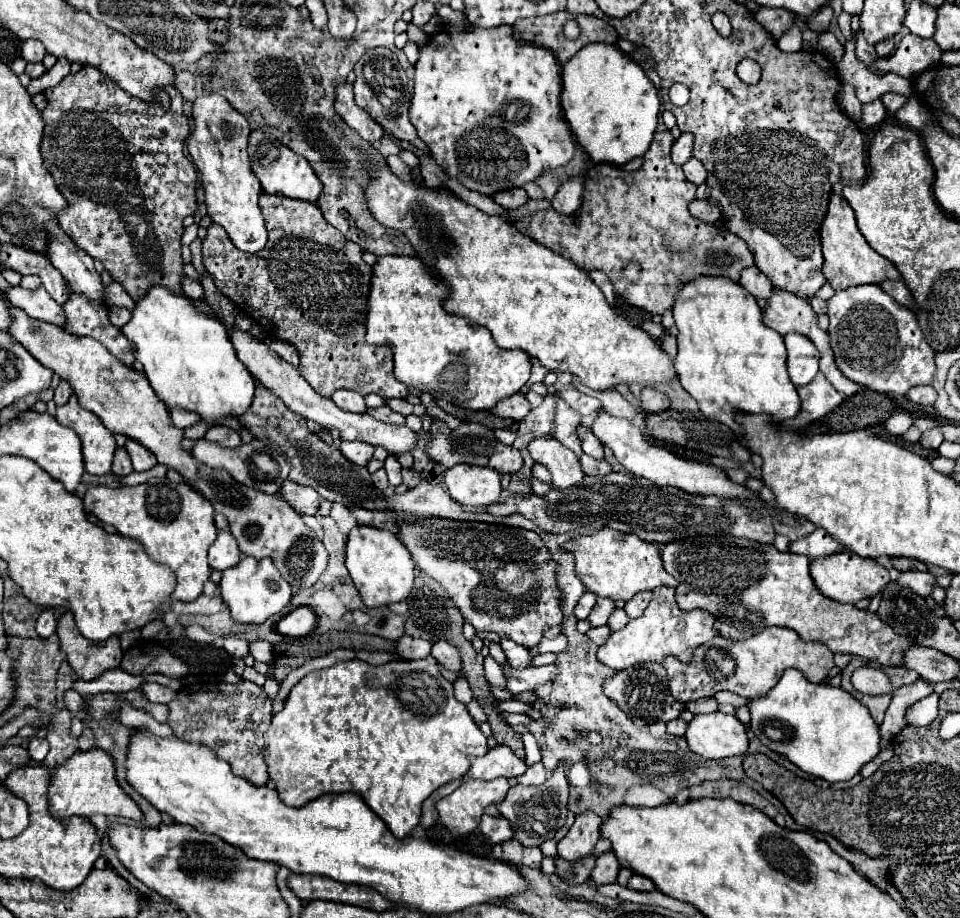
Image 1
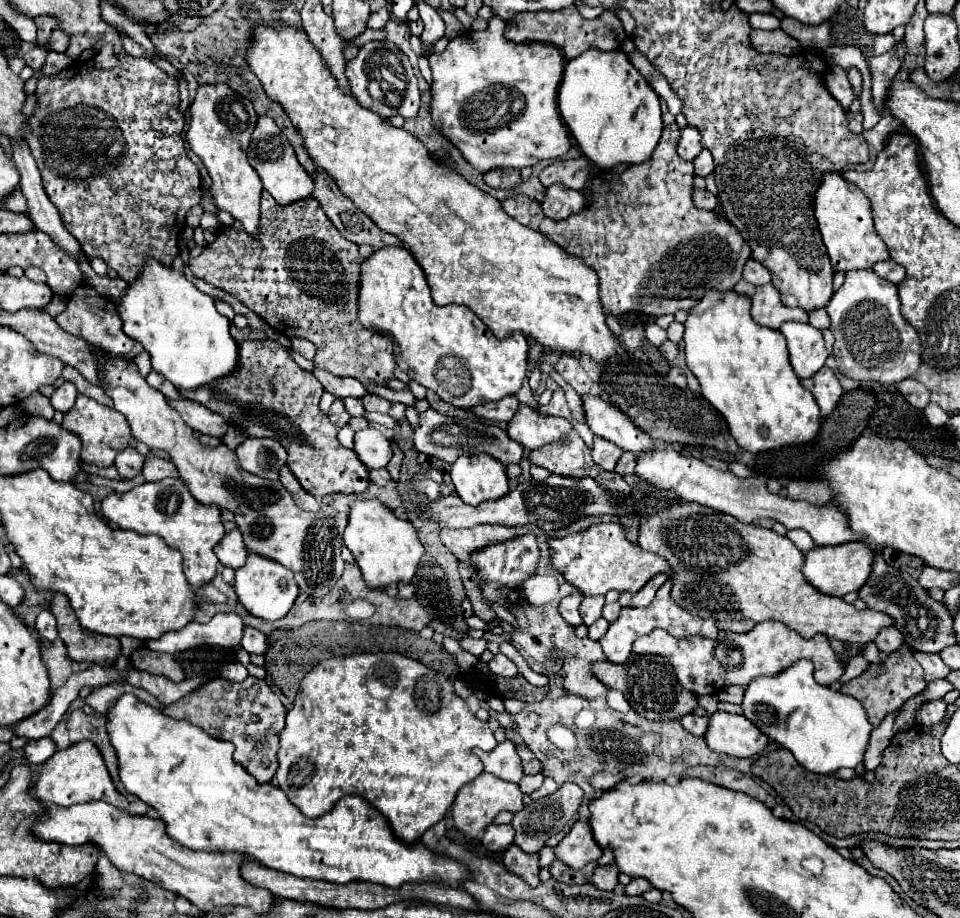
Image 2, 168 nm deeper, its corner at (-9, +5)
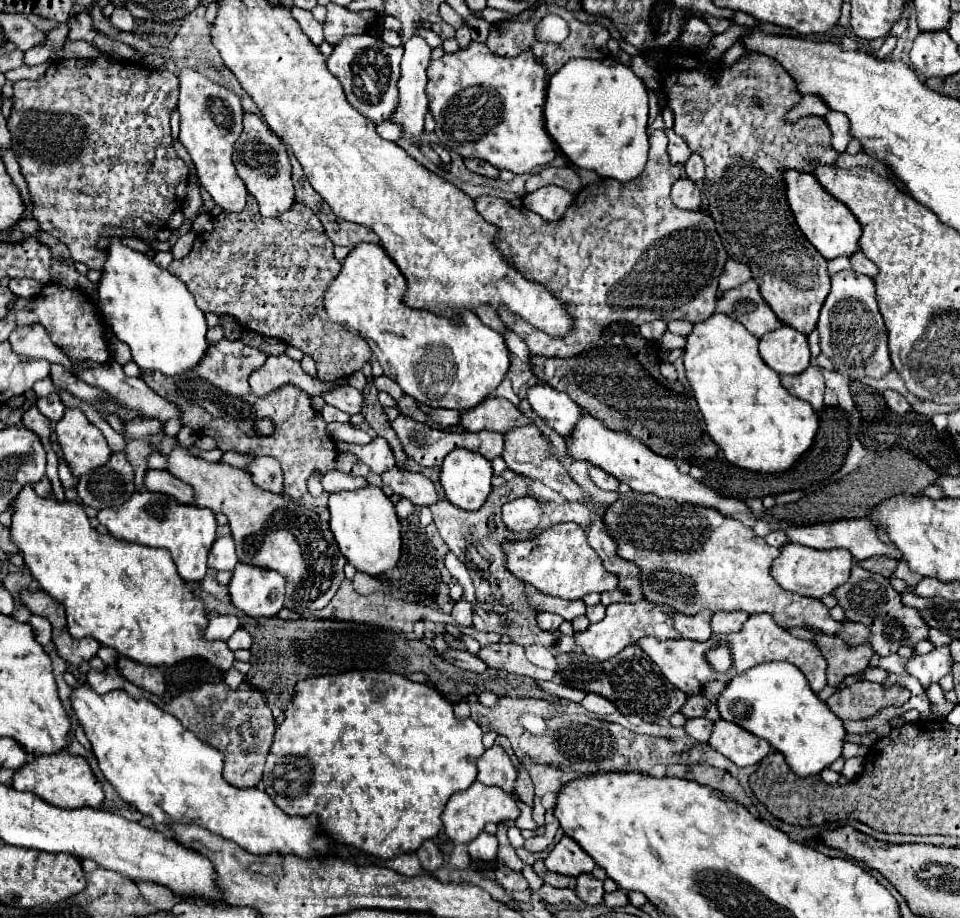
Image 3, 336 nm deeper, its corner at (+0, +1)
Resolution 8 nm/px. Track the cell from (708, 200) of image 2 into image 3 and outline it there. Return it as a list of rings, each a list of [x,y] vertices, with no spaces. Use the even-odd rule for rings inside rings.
[[[682,177],[672,185],[672,201],[680,209],[696,211],[700,207],[700,189],[696,187],[694,181],[690,181],[688,177]]]

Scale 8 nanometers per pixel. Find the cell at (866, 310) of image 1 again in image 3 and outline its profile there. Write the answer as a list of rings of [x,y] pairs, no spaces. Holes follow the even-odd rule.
[[[850,269],[832,275],[832,289],[822,305],[816,329],[820,333],[822,353],[834,361],[838,373],[850,379],[880,379],[890,371],[888,335],[878,311],[874,283],[870,277],[858,275]]]

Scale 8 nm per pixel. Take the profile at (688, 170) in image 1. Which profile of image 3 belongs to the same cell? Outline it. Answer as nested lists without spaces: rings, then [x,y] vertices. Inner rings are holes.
[[[692,153],[690,159],[684,163],[684,171],[692,181],[704,179],[704,159],[698,153]]]

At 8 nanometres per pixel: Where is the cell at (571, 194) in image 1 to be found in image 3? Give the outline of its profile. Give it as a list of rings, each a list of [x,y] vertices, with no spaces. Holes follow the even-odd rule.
[[[550,185],[550,187],[542,187],[534,193],[528,193],[524,197],[524,205],[546,221],[558,221],[564,215],[564,211],[570,207],[572,199],[574,199],[574,195],[568,193],[566,189]]]

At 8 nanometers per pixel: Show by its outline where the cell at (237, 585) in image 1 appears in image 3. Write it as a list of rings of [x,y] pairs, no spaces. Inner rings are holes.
[[[238,563],[228,589],[232,605],[250,617],[274,617],[284,603],[284,577],[270,569]]]

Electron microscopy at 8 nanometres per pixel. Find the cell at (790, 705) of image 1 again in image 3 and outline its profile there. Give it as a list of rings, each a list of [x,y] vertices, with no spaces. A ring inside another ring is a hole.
[[[786,661],[754,665],[754,669],[744,671],[742,675],[736,675],[726,685],[726,689],[720,693],[716,707],[724,721],[736,723],[736,725],[744,727],[746,731],[754,733],[756,737],[766,739],[776,751],[780,751],[786,757],[786,763],[790,763],[790,767],[794,769],[796,775],[802,775],[802,777],[818,775],[822,769],[830,767],[830,763],[834,763],[842,755],[842,745],[844,745],[844,735],[846,735],[842,721],[808,687],[802,671],[798,671],[798,667],[794,667]]]

